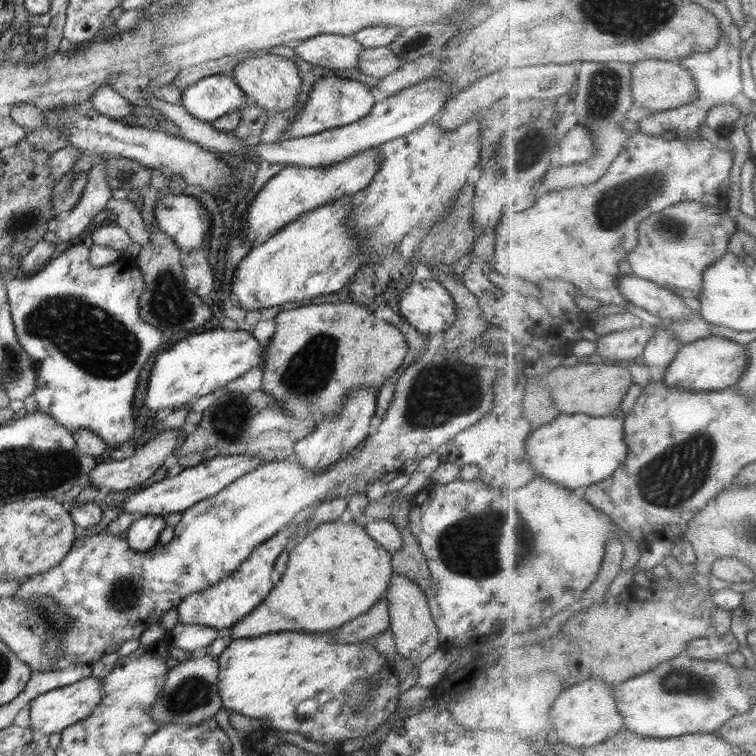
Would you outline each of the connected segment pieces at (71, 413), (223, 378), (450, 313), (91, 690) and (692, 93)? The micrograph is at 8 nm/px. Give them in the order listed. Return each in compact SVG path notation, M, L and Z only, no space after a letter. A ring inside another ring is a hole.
M82 244L75 245L62 252L59 256L54 256L52 260L40 269L40 273L31 276L16 276L11 280L6 280L6 292L8 305L10 306L11 317L14 323L16 338L26 353L30 353L30 357L34 359L34 364L38 367L36 370L36 386L34 386L34 396L37 402L37 408L40 412L50 414L60 426L64 426L68 430L78 430L78 428L88 428L90 432L98 435L104 442L112 448L127 448L130 445L130 437L136 432L136 421L134 421L134 394L138 388L138 376L140 370L146 366L148 358L152 356L152 352L162 344L164 333L158 330L156 326L152 326L142 320L140 312L138 312L139 299L144 292L144 274L137 264L135 258L120 256L112 264L106 266L94 267L89 261L89 247Z
M210 330L188 336L158 355L151 369L144 403L156 414L164 408L191 406L201 396L222 390L248 370L263 364L260 341L245 330Z
M438 278L412 281L397 302L397 310L418 333L432 336L456 321L456 304Z
M91 674L90 677L80 682L50 690L30 700L27 705L30 710L28 728L32 728L38 736L62 732L67 726L72 726L75 722L80 722L90 716L90 712L94 712L100 700L102 700L102 679L92 677Z
M650 59L634 63L634 100L653 113L680 108L700 98L700 90L695 75L682 62Z

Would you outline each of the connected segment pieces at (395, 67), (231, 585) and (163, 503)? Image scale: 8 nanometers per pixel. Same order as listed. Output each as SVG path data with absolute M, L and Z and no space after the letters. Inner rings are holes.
M390 46L365 48L358 57L358 70L369 77L383 80L405 66L404 59L398 57Z
M337 497L324 501L315 508L307 510L299 521L291 524L288 530L278 532L276 535L258 546L250 557L232 574L224 577L218 584L210 586L198 593L192 593L184 597L178 606L179 619L182 624L194 624L214 628L220 633L225 633L234 627L246 615L250 614L274 588L275 582L271 578L276 560L280 554L290 551L292 542L296 538L302 538L300 534L308 532L310 528L323 523L339 521L347 509L347 498Z
M228 455L211 458L202 464L184 468L178 475L171 478L165 477L161 482L140 490L130 496L119 508L123 514L131 513L137 517L182 513L198 505L198 502L213 498L219 491L235 482L235 479L242 478L242 475L248 474L250 470L256 470L260 465L262 461L258 459L258 455Z

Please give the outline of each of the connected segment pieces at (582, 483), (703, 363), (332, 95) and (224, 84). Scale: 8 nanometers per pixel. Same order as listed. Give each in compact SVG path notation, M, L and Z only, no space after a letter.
M622 409L607 417L562 413L554 422L542 425L528 438L528 455L538 476L548 476L560 486L572 487L574 492L605 482L630 454L630 445L626 441L628 415Z
M716 335L684 344L672 365L666 370L664 380L670 387L691 391L719 391L736 386L750 366L749 347L733 339Z
M335 75L324 76L314 84L306 106L302 106L294 118L285 117L285 121L288 122L286 138L312 136L324 130L358 122L358 120L362 120L364 116L370 114L370 110L372 110L376 101L374 89L365 86L358 80L338 78Z
M211 75L188 86L179 102L192 116L209 123L230 112L240 113L249 103L233 78L225 75Z

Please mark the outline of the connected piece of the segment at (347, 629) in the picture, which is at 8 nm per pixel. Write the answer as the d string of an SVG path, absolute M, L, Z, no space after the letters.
M380 600L368 614L348 622L338 630L332 631L334 641L344 643L359 643L376 635L382 635L389 630L390 618L388 614L388 601Z

